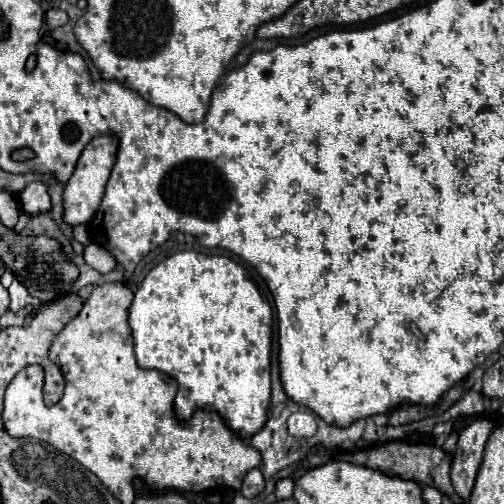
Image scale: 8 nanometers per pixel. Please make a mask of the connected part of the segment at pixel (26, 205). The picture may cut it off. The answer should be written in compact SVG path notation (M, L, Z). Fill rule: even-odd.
M32 182L28 184L20 194L18 194L18 202L24 214L28 216L38 216L38 214L46 214L50 210L50 196L46 192L46 186L40 182Z

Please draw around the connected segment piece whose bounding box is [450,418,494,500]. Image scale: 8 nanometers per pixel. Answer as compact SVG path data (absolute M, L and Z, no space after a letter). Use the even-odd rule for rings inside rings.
M476 418L468 428L464 428L460 432L450 476L452 476L452 484L454 484L456 494L464 500L468 500L468 496L472 492L474 478L476 478L478 466L482 462L482 452L484 452L486 440L488 440L492 430L494 430L492 420Z

